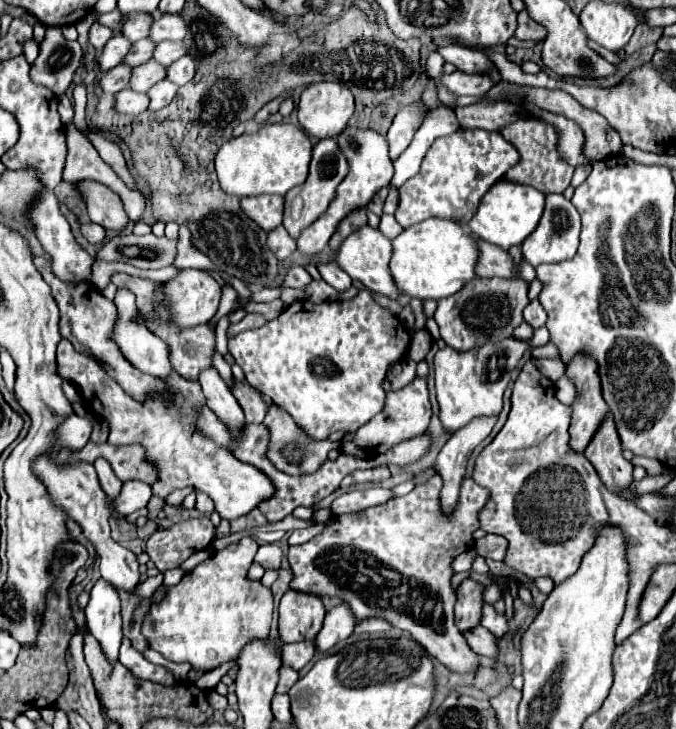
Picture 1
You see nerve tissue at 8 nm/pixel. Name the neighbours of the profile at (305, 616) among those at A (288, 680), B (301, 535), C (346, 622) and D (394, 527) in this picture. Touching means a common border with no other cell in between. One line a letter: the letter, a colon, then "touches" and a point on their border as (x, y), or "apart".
A: apart
B: apart
C: touches (321, 626)
D: touches (306, 592)

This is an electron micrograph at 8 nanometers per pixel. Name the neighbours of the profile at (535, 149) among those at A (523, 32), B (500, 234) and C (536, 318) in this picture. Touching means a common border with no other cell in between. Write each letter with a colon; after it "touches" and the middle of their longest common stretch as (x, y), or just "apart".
A: apart
B: touches (525, 184)
C: apart

